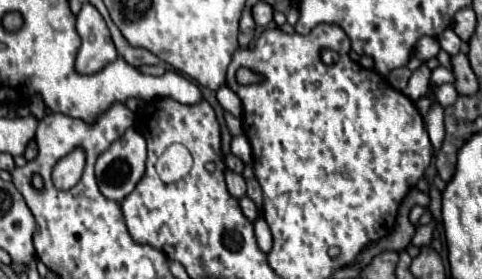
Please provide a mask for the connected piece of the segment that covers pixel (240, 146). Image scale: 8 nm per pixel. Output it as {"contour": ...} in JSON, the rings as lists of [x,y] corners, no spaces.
{"contour":[[[235,136],[233,142],[231,142],[231,152],[241,158],[245,164],[251,162],[251,144],[245,136]]]}

